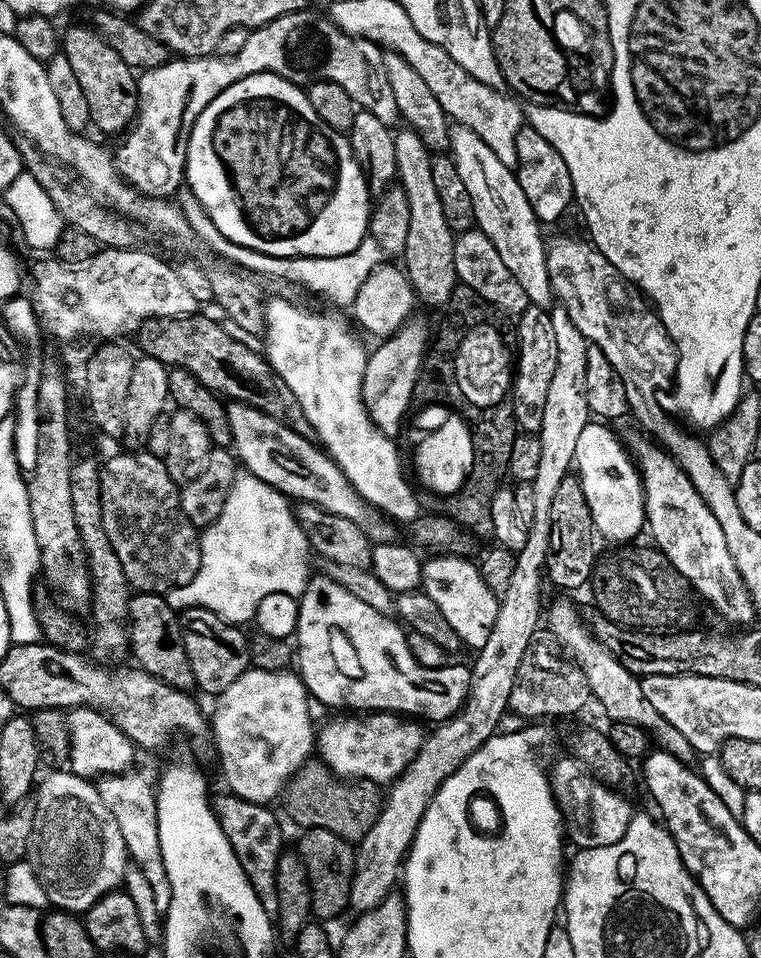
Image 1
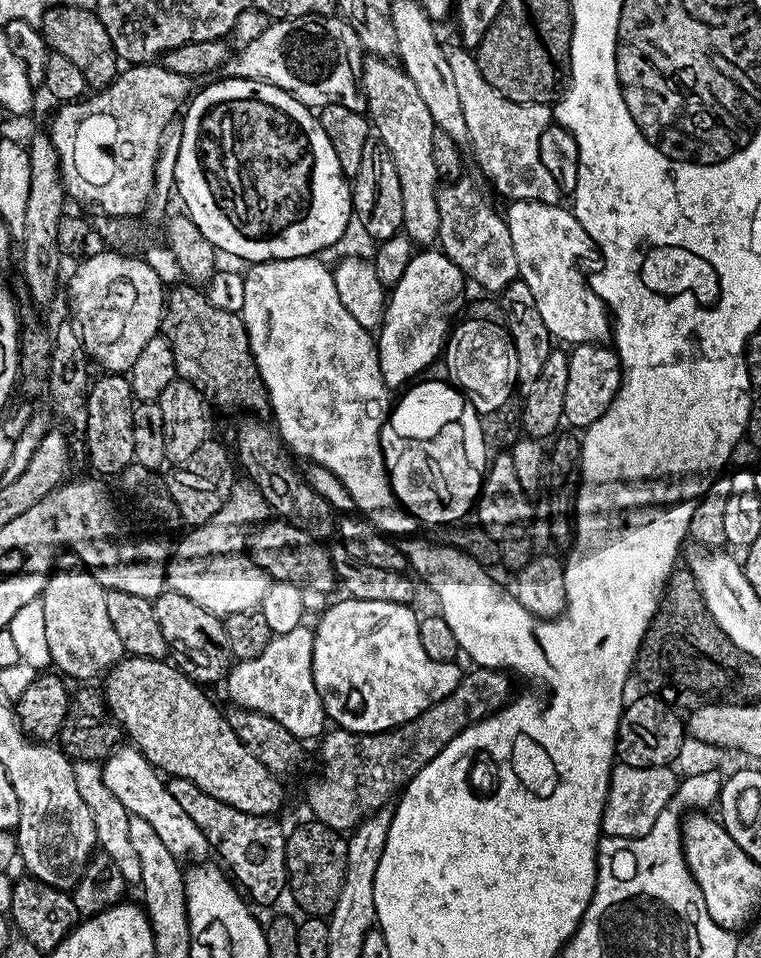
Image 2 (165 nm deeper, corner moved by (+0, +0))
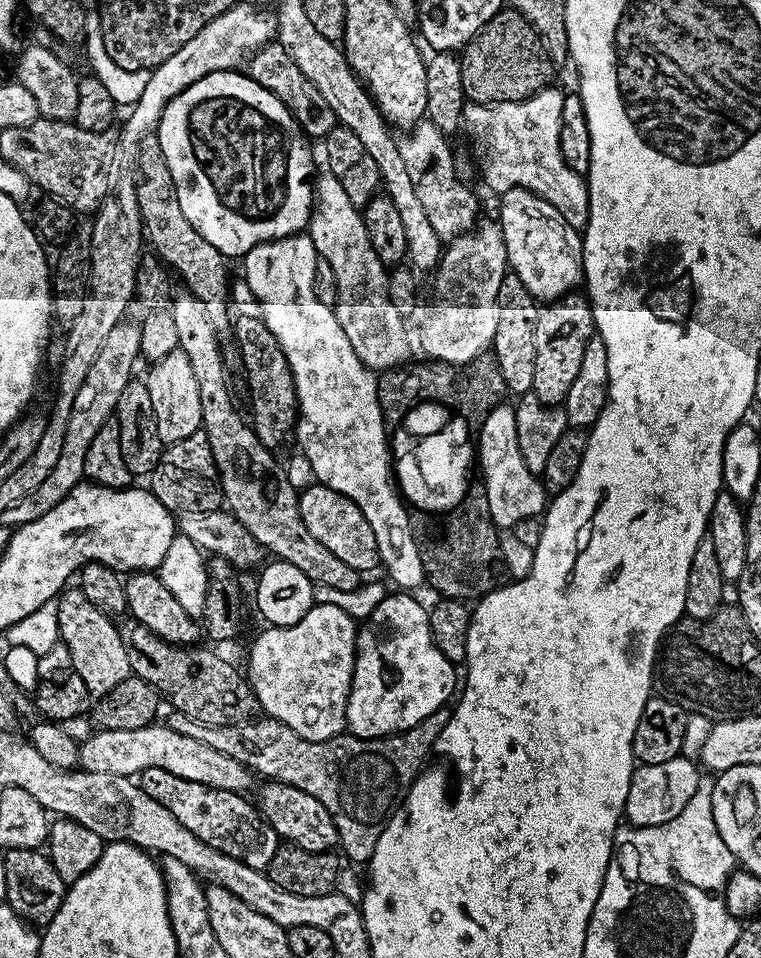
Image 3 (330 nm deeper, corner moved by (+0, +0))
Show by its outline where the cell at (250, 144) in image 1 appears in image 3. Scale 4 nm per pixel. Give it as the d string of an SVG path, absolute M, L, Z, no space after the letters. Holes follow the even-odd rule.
M240 70L212 72L206 74L186 86L173 100L166 104L162 110L160 122L154 135L162 146L162 154L166 158L166 166L170 166L170 174L174 178L174 190L178 190L178 202L182 206L182 214L214 246L225 258L243 258L254 246L264 243L265 240L281 240L287 236L303 233L312 219L312 202L314 199L314 171L312 172L312 148L309 137L296 124L296 119L286 110L286 106L270 90L258 86L247 74Z

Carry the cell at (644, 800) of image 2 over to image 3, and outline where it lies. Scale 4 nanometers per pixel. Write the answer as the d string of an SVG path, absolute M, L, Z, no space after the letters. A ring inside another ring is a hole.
M683 755L670 758L670 762L640 764L633 767L630 794L626 794L623 819L631 827L649 828L650 826L662 826L670 822L670 818L678 818L686 802L694 798L694 790L698 790L701 775L697 761Z

